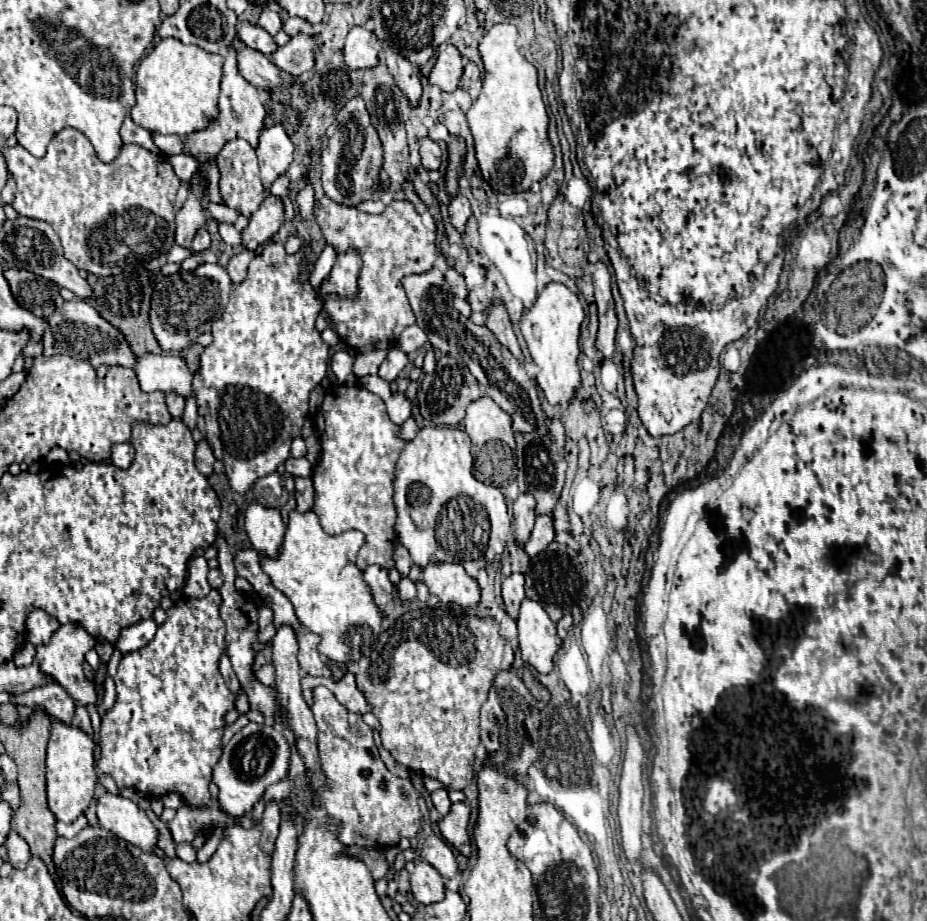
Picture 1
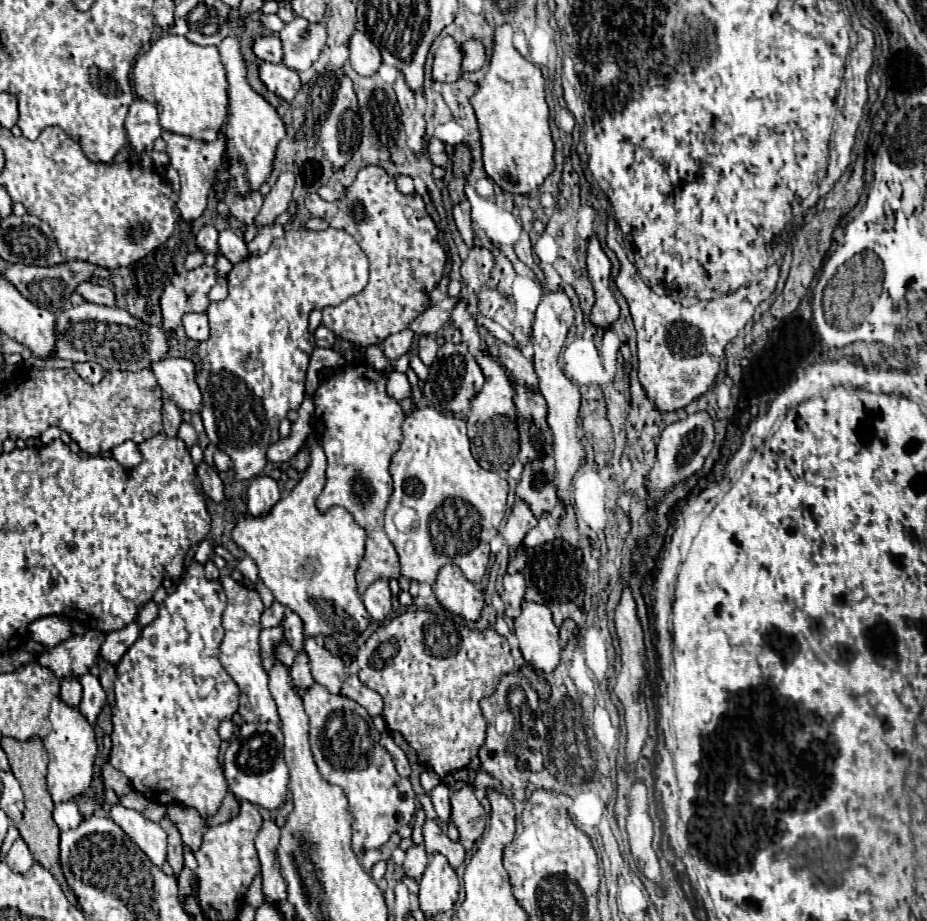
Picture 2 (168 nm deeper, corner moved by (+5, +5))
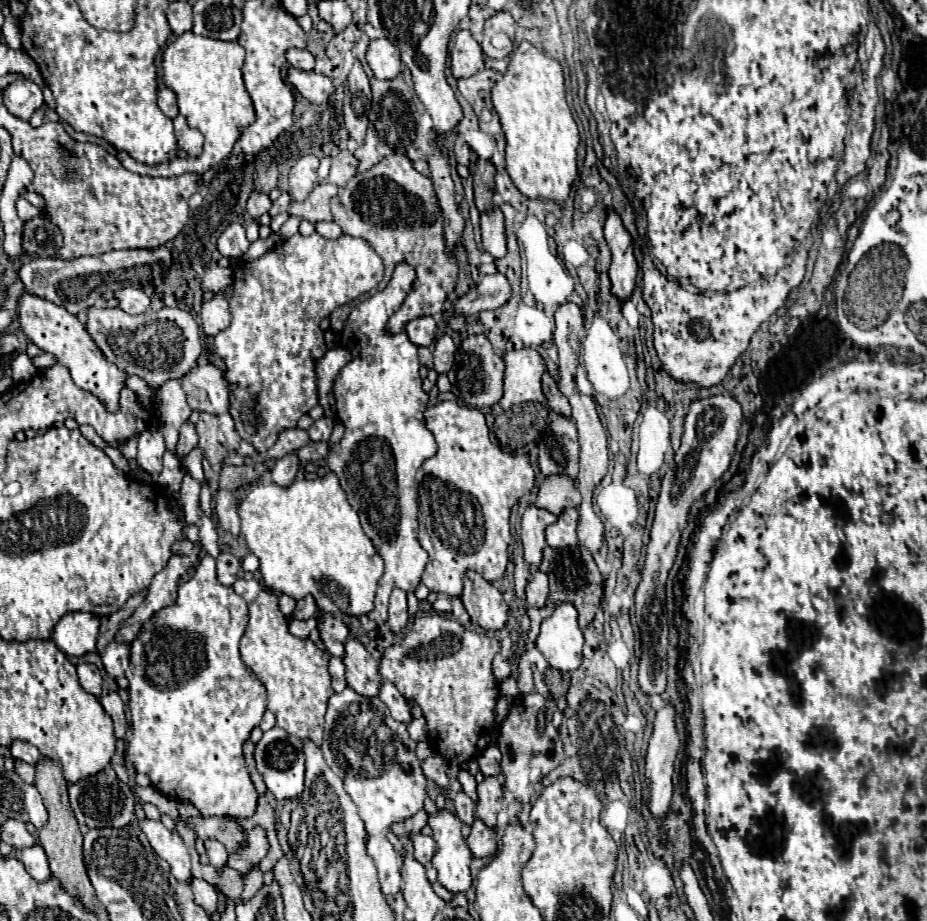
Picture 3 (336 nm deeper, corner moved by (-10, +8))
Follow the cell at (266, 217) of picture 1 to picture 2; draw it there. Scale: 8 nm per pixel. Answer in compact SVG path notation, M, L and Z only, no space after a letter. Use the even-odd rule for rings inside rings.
M281 173L279 179L277 179L277 183L265 195L263 207L261 207L259 215L255 217L255 225L257 227L271 225L277 219L277 215L281 215L281 213L285 213L289 209L293 187L295 187L293 173Z

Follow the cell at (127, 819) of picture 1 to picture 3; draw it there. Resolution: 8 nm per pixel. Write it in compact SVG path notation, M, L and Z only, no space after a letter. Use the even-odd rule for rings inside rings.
M142 820L140 828L148 836L154 852L170 864L170 872L174 874L174 878L190 884L192 882L190 856L178 832L170 832L160 820Z

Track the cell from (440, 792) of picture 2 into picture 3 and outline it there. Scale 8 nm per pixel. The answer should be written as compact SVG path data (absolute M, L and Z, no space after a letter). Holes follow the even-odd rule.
M458 792L454 796L454 804L456 804L456 816L464 822L464 824L472 824L474 822L474 808L476 804L464 794L464 792Z

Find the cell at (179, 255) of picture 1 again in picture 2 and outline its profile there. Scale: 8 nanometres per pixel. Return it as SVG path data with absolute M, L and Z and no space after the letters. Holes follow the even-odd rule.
M225 229L219 233L219 251L225 253L225 257L231 261L231 263L239 263L241 259L247 257L247 245L241 237L237 237L231 229Z

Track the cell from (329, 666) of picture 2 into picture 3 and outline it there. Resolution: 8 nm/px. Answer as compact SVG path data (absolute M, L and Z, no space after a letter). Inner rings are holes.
M350 638L346 642L344 664L346 664L346 682L352 690L368 698L378 696L382 684L378 660L374 660L372 654L356 638Z

